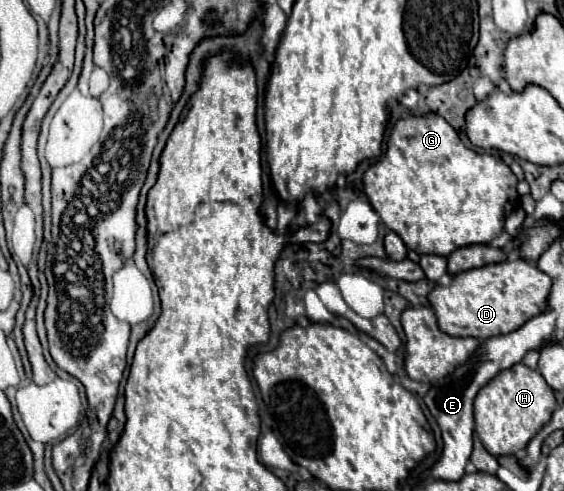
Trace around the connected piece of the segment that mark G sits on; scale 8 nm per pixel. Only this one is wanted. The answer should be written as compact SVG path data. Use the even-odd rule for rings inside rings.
M431 112L423 116L409 114L395 122L387 152L383 160L365 170L363 186L383 224L397 232L405 246L417 254L449 256L453 250L467 244L489 244L503 232L505 210L513 210L519 202L517 178L511 168L493 154L477 154L469 150L453 126Z

